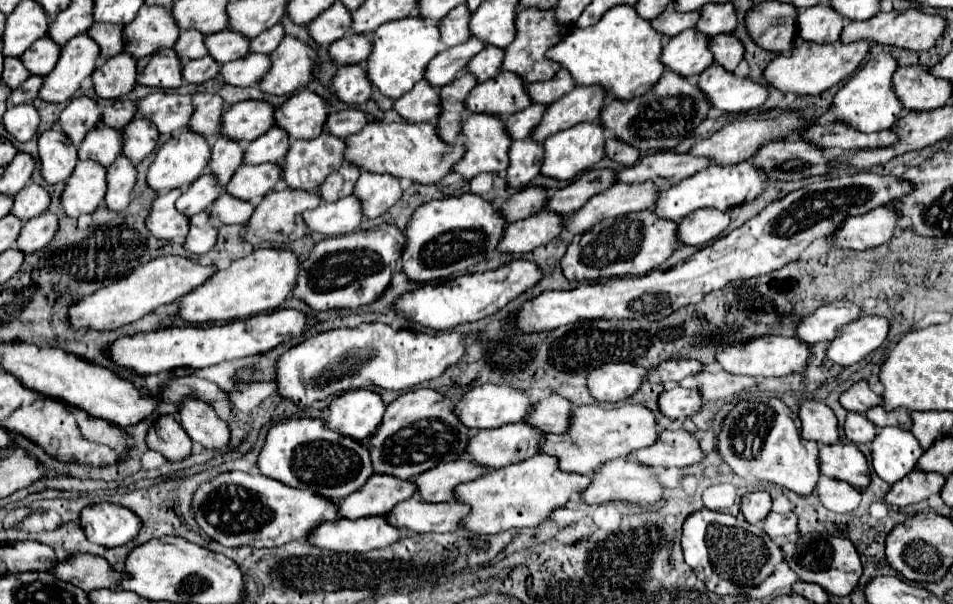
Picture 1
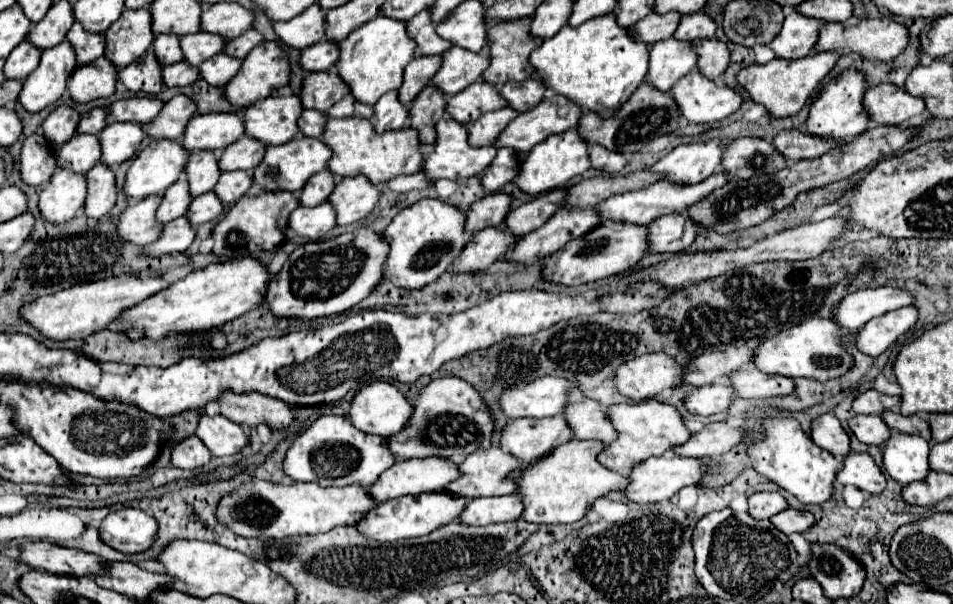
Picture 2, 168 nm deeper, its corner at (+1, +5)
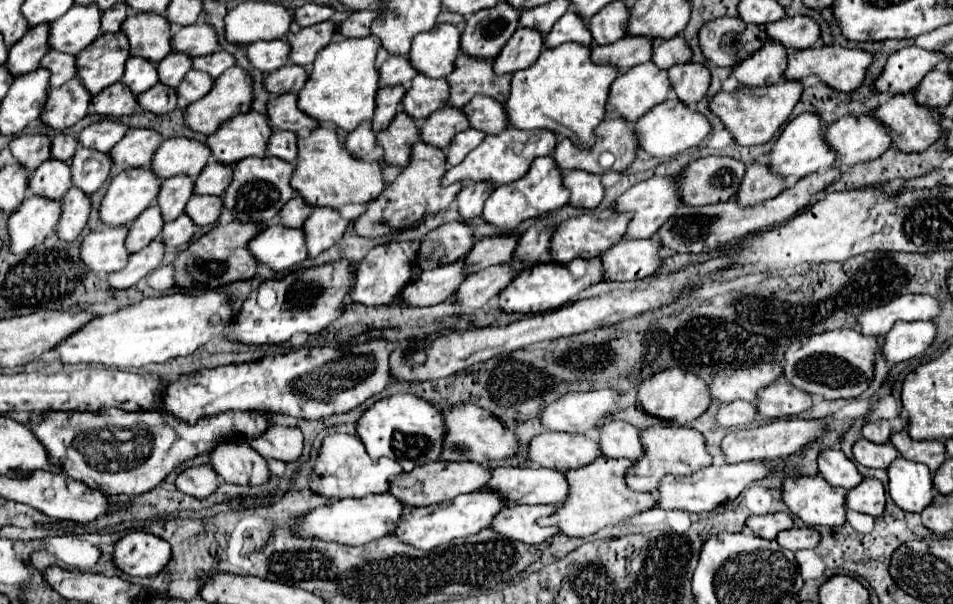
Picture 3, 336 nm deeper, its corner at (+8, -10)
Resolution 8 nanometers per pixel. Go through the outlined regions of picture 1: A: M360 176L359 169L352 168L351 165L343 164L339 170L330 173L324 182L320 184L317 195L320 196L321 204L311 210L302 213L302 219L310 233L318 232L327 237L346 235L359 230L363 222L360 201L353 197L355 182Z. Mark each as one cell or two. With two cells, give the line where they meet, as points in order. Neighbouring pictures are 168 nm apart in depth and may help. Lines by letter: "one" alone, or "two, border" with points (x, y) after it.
A: two, border (351, 195), (346, 195), (336, 201), (321, 201)

